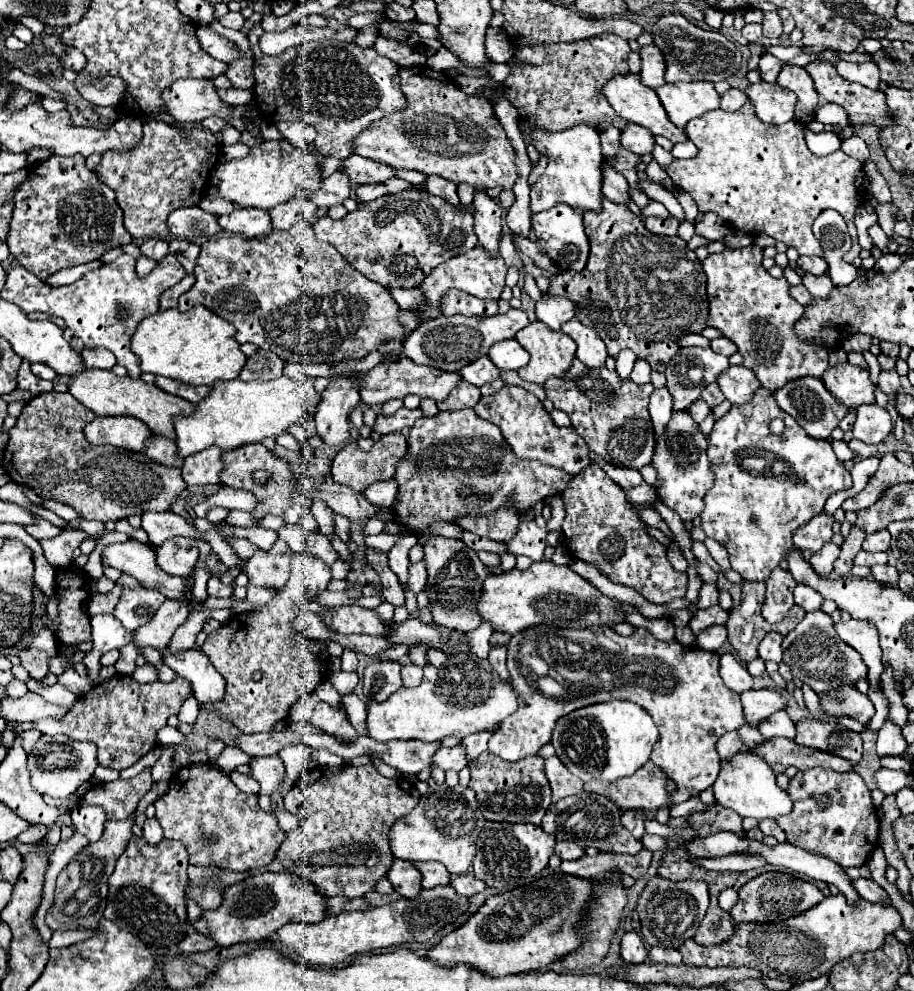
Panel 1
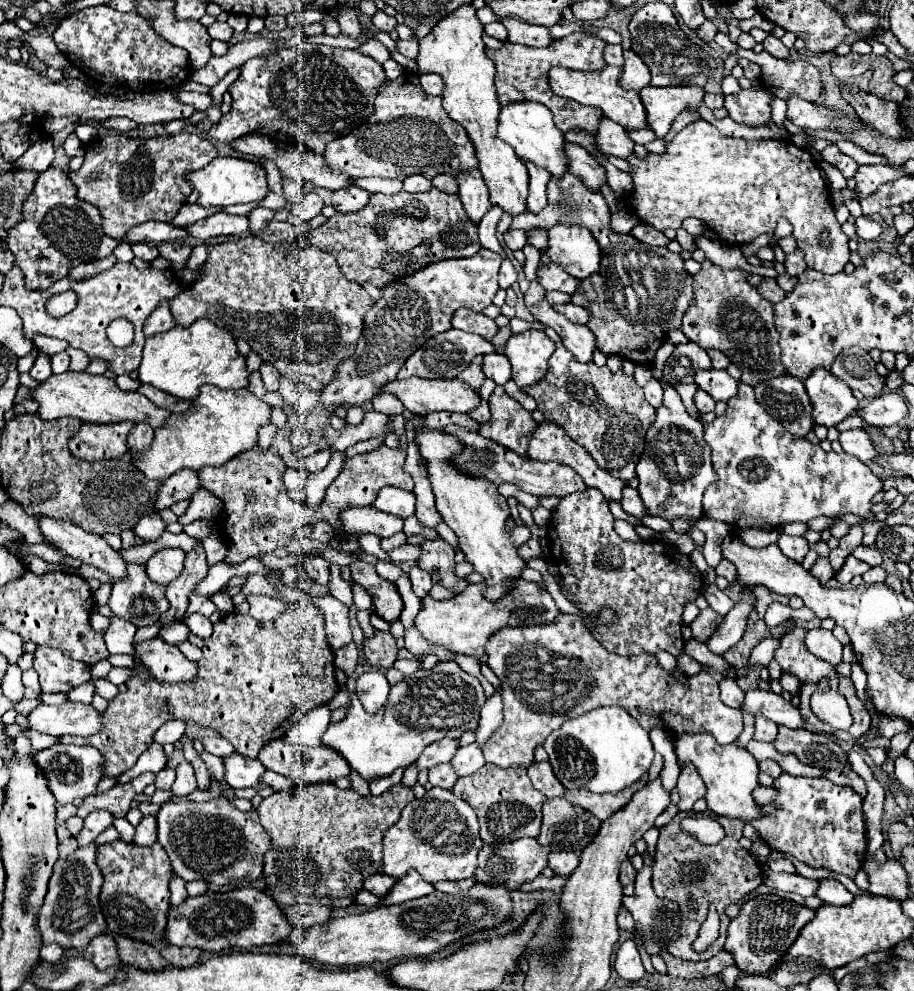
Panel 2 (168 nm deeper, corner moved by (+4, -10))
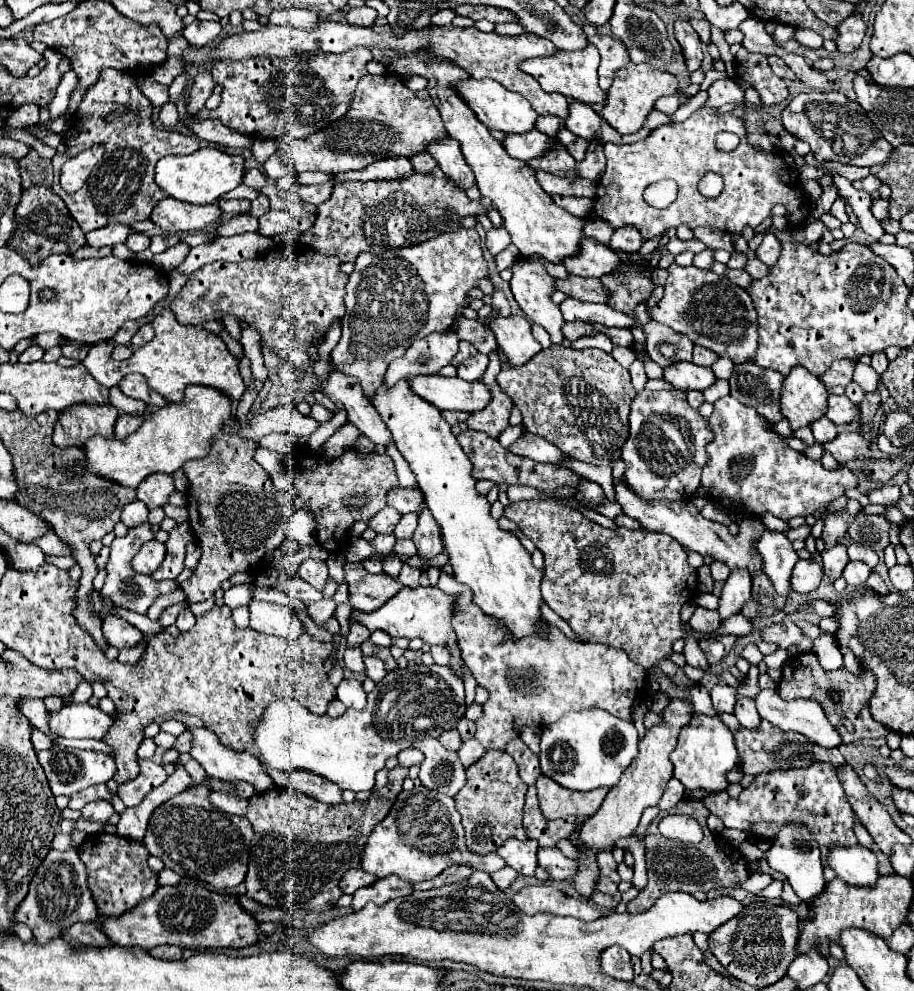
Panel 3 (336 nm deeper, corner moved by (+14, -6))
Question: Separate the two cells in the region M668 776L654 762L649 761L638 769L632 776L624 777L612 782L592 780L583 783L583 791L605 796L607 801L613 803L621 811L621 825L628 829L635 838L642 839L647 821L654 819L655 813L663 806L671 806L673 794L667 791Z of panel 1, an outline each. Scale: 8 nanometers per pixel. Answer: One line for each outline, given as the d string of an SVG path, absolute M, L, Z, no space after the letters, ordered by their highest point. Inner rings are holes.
M649 761L642 768L638 769L636 773L632 774L632 776L612 782L603 782L600 780L585 782L583 783L583 791L605 796L607 801L617 806L620 811L642 809L656 813L663 805L670 807L672 804L671 798L673 794L667 791L666 786L668 784L668 776L664 775L664 772L654 762Z
M642 809L621 811L621 825L635 838L642 839L647 821L654 819L654 816L655 812Z

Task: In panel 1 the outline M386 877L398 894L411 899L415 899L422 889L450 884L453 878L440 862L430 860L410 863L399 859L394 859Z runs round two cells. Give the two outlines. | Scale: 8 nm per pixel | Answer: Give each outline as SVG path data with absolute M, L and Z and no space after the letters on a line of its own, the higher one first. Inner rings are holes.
M394 859L386 877L394 890L404 898L415 899L415 895L422 891L421 876L413 863Z
M433 860L417 861L413 863L421 876L420 886L422 889L432 889L436 886L445 886L450 884L453 878L443 864Z

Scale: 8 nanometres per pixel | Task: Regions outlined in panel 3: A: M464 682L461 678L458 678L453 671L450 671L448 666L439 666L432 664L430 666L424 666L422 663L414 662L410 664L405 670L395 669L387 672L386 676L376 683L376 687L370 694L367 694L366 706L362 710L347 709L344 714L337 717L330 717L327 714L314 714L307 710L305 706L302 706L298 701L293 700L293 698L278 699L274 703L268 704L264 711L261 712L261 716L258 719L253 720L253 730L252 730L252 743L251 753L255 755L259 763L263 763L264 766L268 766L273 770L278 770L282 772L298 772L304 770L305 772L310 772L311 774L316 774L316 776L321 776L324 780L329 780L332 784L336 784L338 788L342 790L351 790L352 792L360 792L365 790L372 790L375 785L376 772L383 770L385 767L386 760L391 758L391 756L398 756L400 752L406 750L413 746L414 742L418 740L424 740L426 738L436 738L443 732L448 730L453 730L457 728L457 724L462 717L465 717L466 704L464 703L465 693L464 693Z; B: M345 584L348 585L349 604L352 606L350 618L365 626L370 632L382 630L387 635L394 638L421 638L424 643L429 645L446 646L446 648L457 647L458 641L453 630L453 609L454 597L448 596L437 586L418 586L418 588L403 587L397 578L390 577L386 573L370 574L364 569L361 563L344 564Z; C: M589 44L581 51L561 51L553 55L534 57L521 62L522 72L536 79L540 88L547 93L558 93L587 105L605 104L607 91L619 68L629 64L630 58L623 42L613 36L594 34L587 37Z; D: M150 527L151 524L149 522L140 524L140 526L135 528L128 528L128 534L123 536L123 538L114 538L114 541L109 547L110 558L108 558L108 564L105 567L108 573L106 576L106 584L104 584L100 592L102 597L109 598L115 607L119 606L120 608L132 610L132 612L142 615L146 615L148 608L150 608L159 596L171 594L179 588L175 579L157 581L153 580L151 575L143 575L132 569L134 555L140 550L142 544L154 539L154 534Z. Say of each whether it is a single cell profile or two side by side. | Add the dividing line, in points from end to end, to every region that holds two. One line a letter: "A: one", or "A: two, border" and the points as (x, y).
A: one
B: two, border (403, 587), (380, 607), (372, 611), (353, 609)
C: two, border (589, 43), (593, 45), (599, 55), (599, 64), (597, 66), (598, 86), (606, 92)
D: one

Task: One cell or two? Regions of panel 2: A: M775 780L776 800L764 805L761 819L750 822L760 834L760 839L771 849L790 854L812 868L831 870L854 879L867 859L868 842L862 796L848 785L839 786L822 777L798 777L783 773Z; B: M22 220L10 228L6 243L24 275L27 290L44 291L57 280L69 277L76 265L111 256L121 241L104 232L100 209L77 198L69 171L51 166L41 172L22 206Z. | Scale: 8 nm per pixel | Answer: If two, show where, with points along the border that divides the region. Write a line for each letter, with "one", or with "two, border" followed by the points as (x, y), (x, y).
A: one
B: one

